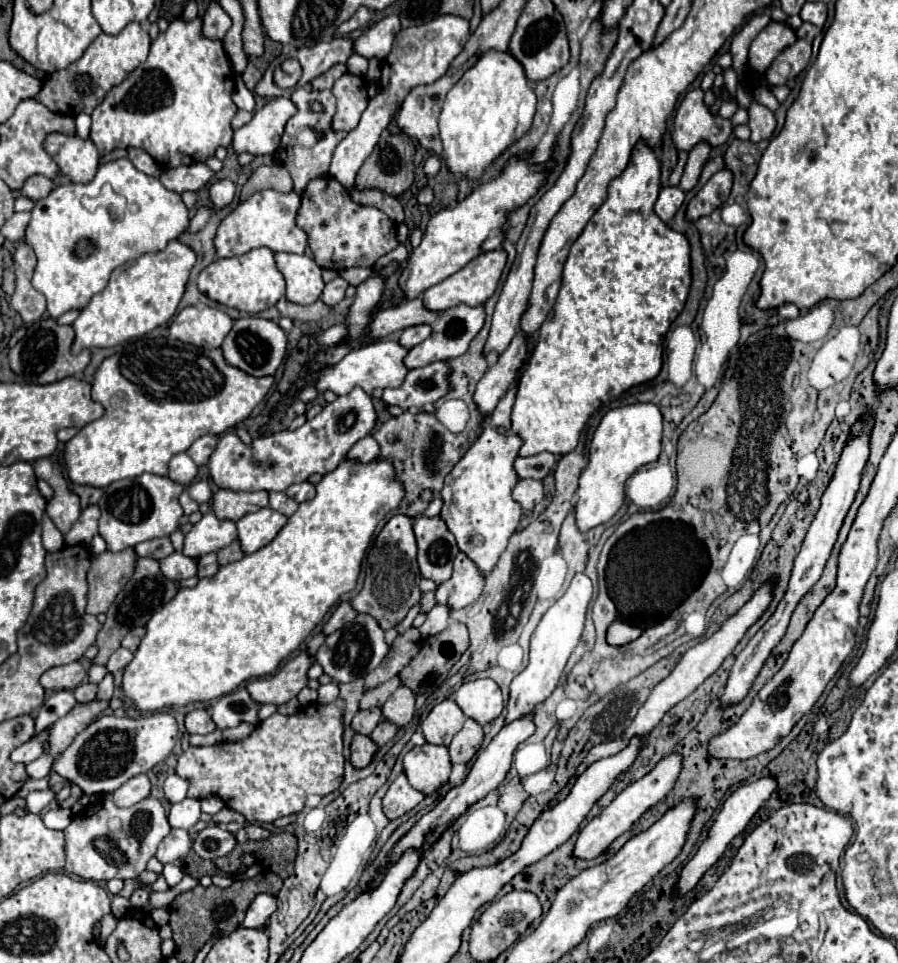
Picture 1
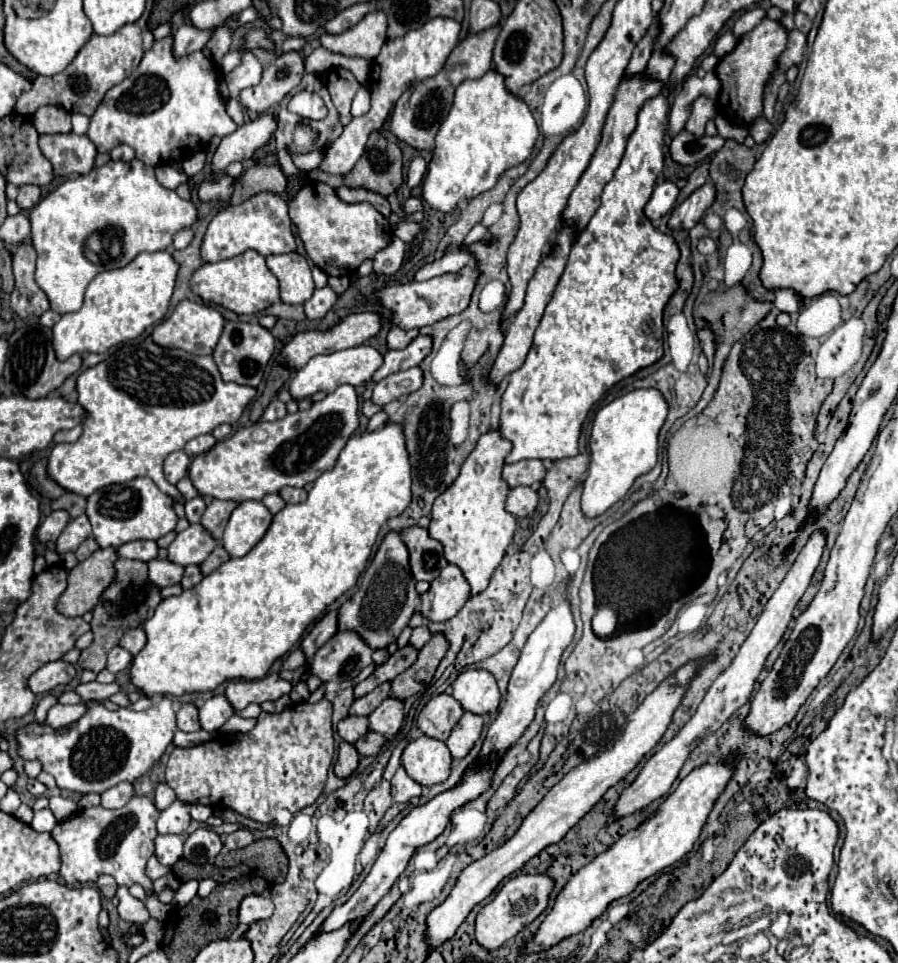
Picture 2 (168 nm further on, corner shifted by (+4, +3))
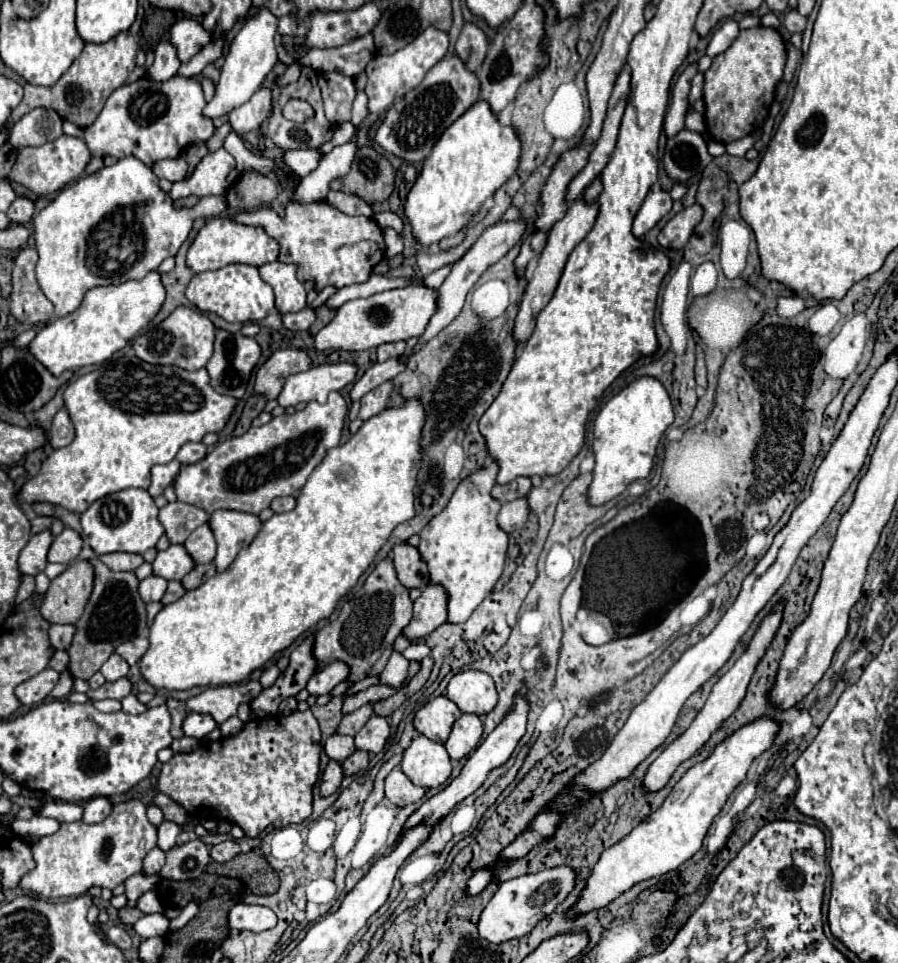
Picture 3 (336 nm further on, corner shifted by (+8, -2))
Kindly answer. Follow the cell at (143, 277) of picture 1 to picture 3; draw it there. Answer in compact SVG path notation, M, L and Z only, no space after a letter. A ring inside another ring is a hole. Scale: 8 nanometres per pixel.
M150 271L140 281L130 279L120 285L94 287L84 295L82 305L74 313L58 317L38 331L30 343L30 353L56 377L66 369L100 365L112 353L126 347L130 339L136 337L136 333L142 331L158 315L164 297L166 289L158 271Z

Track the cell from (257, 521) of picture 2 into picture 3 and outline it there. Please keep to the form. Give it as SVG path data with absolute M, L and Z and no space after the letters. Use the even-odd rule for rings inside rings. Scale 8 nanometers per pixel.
M214 511L210 515L210 527L218 543L214 563L218 571L224 571L236 559L236 555L252 543L262 527L262 521L258 519L258 515L252 513Z

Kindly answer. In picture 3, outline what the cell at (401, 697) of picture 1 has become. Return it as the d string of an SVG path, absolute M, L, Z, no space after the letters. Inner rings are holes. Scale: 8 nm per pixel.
M372 715L370 721L358 731L354 737L356 749L368 751L368 753L380 753L390 737L390 723L386 717Z

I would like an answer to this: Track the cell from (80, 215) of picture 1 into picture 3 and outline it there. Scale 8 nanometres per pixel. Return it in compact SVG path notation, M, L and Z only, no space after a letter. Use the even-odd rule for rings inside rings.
M136 157L120 159L112 167L104 167L94 175L86 175L76 183L66 185L58 197L34 217L34 241L40 255L36 265L38 285L52 301L56 317L66 317L80 307L88 289L98 285L118 285L128 279L142 279L148 271L158 269L166 257L178 253L198 217L218 217L224 211L224 197L200 197L194 207L174 207L174 201L158 187L158 177L148 165Z

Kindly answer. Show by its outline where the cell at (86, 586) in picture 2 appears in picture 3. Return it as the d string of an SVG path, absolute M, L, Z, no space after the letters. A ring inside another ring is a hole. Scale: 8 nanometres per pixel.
M74 561L68 569L52 579L40 613L50 623L76 623L94 587L94 567L90 561Z

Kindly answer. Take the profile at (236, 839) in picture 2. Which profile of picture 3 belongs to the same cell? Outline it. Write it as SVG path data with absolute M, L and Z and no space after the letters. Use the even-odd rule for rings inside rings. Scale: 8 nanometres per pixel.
M222 841L218 845L212 845L210 847L210 857L218 863L224 863L224 861L230 861L232 857L236 857L240 853L240 845L238 841Z

